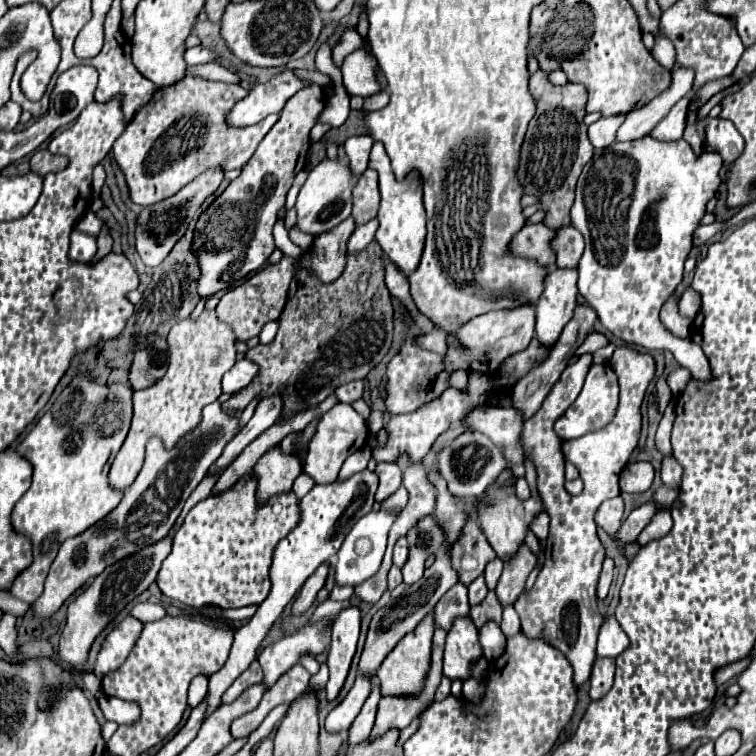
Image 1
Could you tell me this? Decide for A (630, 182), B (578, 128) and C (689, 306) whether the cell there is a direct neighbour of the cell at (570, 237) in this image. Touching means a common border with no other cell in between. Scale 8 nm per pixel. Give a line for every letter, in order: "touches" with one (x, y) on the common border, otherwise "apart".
A: touches (584, 244)
B: touches (563, 227)
C: apart

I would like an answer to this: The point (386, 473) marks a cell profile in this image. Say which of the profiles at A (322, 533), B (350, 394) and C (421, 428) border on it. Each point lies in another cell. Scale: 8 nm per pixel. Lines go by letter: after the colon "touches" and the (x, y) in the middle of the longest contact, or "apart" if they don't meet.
A: touches (377, 485)
B: apart
C: touches (386, 462)

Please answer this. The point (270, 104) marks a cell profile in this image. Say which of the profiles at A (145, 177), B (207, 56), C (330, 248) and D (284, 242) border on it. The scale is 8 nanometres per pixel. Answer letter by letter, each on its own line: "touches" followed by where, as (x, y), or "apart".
A: touches (250, 124)
B: apart
C: apart
D: apart

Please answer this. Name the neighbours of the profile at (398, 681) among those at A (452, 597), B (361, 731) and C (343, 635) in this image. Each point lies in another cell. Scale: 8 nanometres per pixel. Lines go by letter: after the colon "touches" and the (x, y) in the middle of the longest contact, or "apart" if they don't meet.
A: touches (432, 620)
B: touches (380, 689)
C: apart

